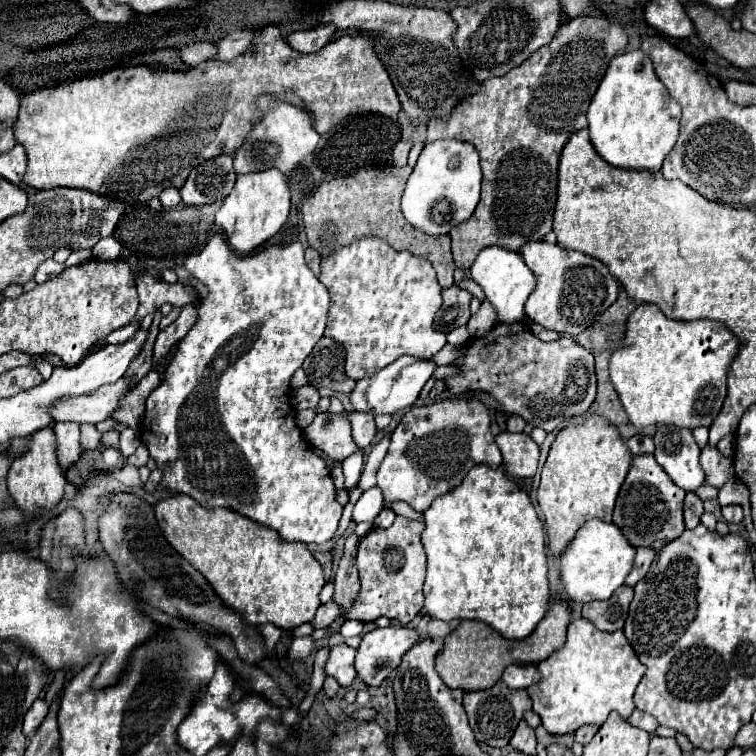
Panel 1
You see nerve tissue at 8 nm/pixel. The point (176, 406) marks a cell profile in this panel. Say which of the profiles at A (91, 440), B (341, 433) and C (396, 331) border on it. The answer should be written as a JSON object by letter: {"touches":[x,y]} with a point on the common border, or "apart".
{"A":"apart","B":{"touches":[307,439]},"C":{"touches":[329,302]}}

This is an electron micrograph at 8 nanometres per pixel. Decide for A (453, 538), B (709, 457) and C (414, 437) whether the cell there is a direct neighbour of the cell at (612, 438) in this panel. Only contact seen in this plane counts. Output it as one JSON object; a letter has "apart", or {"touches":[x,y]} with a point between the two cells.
{"A":{"touches":[544,529]},"B":"apart","C":"apart"}

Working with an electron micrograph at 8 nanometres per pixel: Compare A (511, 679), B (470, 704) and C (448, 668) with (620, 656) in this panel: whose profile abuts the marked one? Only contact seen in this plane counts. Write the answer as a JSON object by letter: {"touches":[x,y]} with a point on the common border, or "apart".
{"A":{"touches":[540,675]},"B":{"touches":[529,698]},"C":{"touches":[559,647]}}

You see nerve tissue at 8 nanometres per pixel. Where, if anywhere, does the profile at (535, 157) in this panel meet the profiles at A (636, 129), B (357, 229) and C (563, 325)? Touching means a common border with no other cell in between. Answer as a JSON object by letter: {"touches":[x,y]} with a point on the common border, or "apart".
{"A":{"touches":[598,86]},"B":{"touches":[451,250]},"C":{"touches":[529,241]}}

